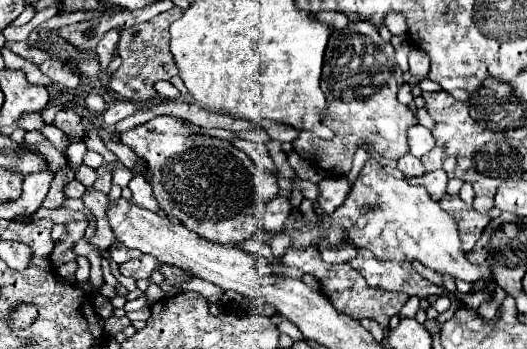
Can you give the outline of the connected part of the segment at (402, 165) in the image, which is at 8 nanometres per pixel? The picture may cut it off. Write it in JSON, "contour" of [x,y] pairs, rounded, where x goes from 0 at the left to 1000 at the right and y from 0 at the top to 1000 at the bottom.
{"contour":[[[769,444],[753,461],[753,479],[769,496],[769,507],[791,507],[791,501],[803,501],[806,496],[806,479],[799,467],[799,456],[784,450],[784,444]]]}

